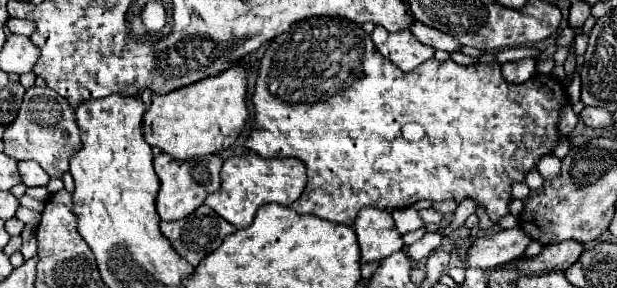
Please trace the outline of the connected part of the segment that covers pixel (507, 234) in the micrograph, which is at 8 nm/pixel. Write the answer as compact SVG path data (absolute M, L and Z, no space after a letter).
M520 227L494 231L474 241L474 245L468 249L466 263L468 267L478 269L492 269L494 265L510 263L526 251L530 241L532 239L526 237L526 233Z

